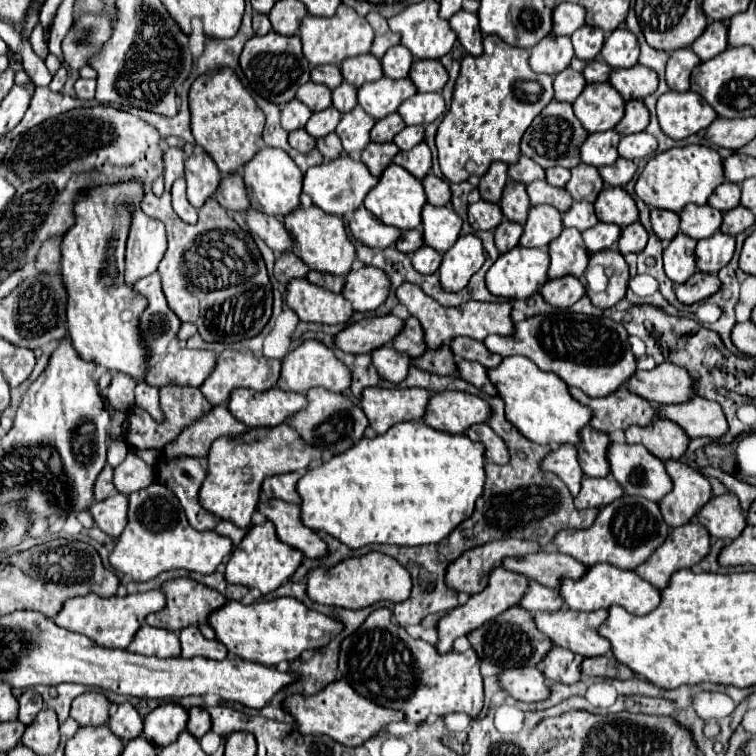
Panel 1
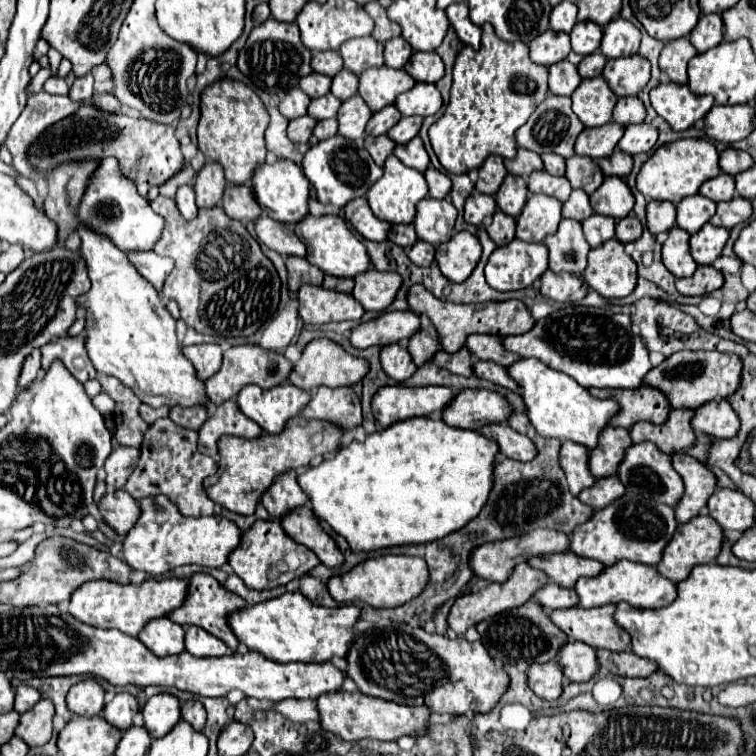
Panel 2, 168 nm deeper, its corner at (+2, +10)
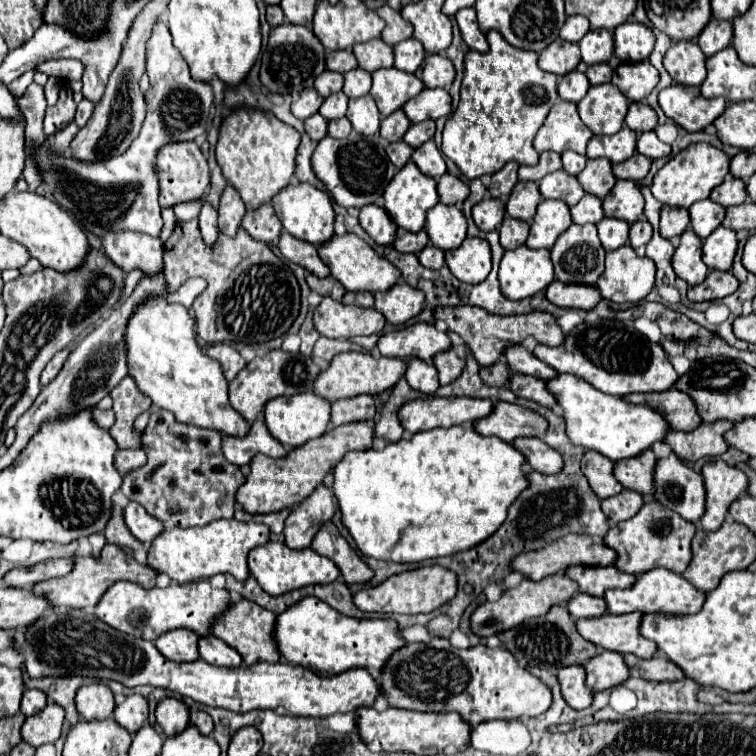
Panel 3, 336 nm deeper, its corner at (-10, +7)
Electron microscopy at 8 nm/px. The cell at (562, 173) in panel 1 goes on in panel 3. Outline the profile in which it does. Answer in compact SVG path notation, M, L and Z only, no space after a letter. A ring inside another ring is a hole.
M568 150L568 152L564 152L562 154L562 162L564 162L564 170L568 172L568 174L572 174L572 176L576 176L576 174L580 174L582 170L584 170L584 164L586 164L586 156L582 156L582 154L576 154L576 152L572 152L572 150Z

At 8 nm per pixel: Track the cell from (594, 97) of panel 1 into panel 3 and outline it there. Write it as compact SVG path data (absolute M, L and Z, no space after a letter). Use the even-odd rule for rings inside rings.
M614 84L590 86L580 100L580 118L594 134L616 134L628 112L628 100Z

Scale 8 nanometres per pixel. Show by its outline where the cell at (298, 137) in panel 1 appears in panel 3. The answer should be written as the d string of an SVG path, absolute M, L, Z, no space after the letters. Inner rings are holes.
M314 114L314 116L310 116L310 118L304 120L306 132L308 132L308 136L310 136L314 142L318 142L318 140L322 140L322 138L326 136L326 130L328 130L326 124L328 124L328 122L326 122L320 114Z

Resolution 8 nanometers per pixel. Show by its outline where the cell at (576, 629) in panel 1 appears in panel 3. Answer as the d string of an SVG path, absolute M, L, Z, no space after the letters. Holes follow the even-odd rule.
M640 612L620 616L604 614L600 618L580 618L576 620L576 626L582 638L604 650L612 650L618 654L628 652L638 658L652 658L658 648L656 642L646 640L640 634L640 620Z

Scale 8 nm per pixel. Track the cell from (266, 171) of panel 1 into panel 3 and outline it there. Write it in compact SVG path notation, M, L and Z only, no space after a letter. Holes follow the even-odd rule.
M298 184L298 186L286 186L284 192L278 192L272 200L272 206L284 226L292 236L298 240L310 242L310 244L324 244L334 236L334 208L330 202L330 196L312 184Z

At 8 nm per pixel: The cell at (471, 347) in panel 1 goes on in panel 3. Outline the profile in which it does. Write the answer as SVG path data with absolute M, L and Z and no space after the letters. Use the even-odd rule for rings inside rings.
M510 346L506 352L504 352L504 358L510 366L512 372L518 372L518 374L528 374L528 376L536 376L540 380L552 380L556 378L556 370L550 368L546 362L538 360L532 352L528 352L524 346Z

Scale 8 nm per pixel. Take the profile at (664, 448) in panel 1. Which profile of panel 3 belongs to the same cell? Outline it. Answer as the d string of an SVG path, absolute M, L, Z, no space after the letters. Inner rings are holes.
M718 420L712 424L700 424L694 432L676 432L670 430L666 436L666 444L676 452L680 460L696 462L700 458L722 456L730 444L724 440L724 432L728 432L734 424L728 420Z

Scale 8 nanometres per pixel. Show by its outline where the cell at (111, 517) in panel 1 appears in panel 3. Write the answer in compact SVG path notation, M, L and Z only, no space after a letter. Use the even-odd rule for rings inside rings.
M130 502L126 506L124 520L140 542L152 542L160 532L164 532L164 524L160 524L160 520L156 520L154 516L148 516L148 512L144 512L144 508L136 502Z

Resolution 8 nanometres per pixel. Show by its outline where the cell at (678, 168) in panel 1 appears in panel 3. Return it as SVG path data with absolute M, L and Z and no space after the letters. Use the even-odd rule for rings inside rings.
M692 144L686 150L682 150L680 154L676 154L672 160L668 160L654 176L652 182L652 194L658 202L666 204L666 206L682 206L682 208L690 208L694 202L704 200L710 196L712 188L716 188L718 184L722 184L724 176L728 174L728 166L730 166L730 158L710 146L710 144Z

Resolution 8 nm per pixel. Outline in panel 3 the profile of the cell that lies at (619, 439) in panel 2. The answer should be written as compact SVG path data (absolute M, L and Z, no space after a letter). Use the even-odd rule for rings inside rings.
M652 450L644 452L642 456L628 458L616 462L616 478L618 482L634 492L640 492L644 496L652 496L652 472L656 466L656 456Z

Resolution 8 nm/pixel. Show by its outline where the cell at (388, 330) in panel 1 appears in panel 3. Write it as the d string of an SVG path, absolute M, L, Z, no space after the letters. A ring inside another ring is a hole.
M414 324L390 334L380 336L378 350L382 356L390 358L420 358L432 362L440 352L452 346L448 334L438 332L432 324Z

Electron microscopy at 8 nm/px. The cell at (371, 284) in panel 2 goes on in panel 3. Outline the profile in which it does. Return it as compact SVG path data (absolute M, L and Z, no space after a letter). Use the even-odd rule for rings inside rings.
M404 282L396 284L388 292L376 292L376 310L386 316L394 326L406 324L410 318L418 316L424 308L424 294Z

